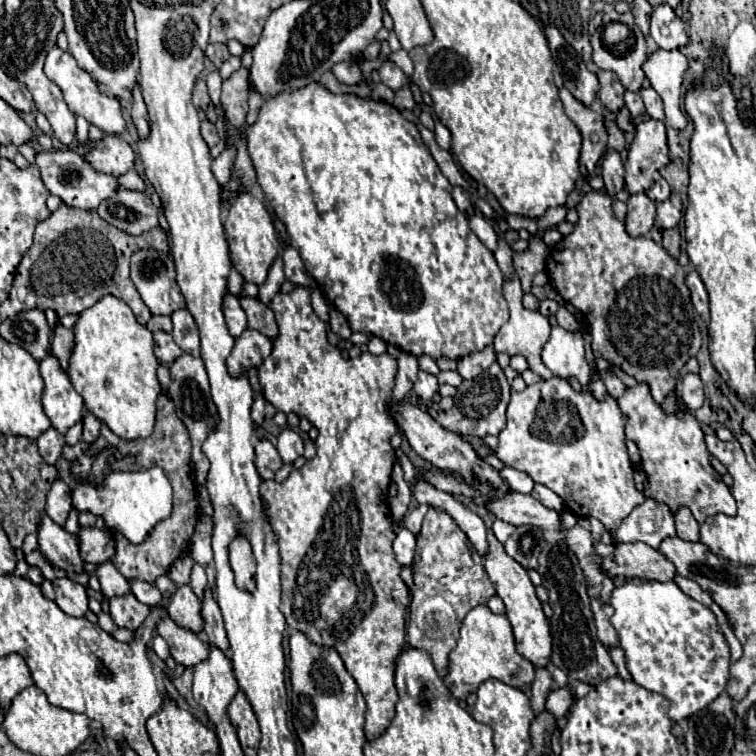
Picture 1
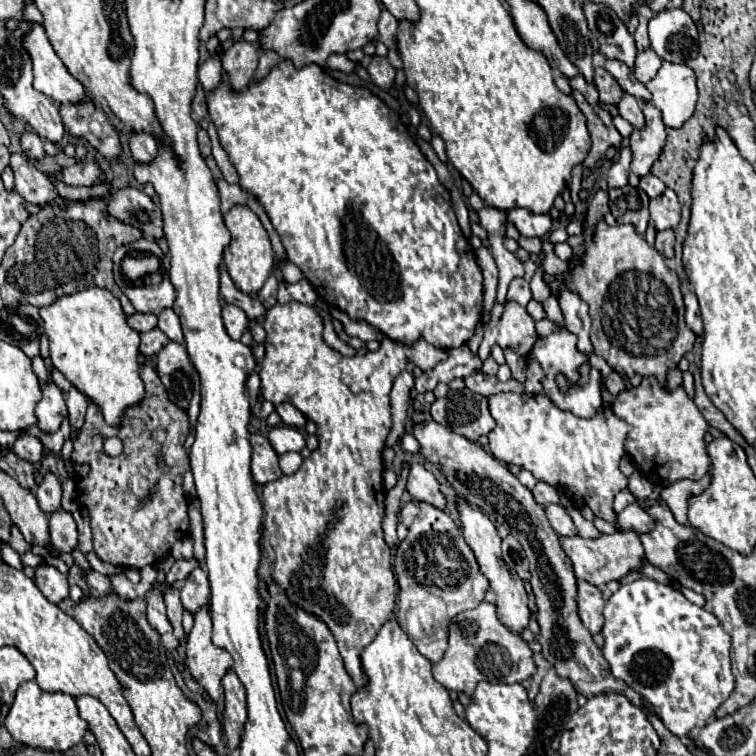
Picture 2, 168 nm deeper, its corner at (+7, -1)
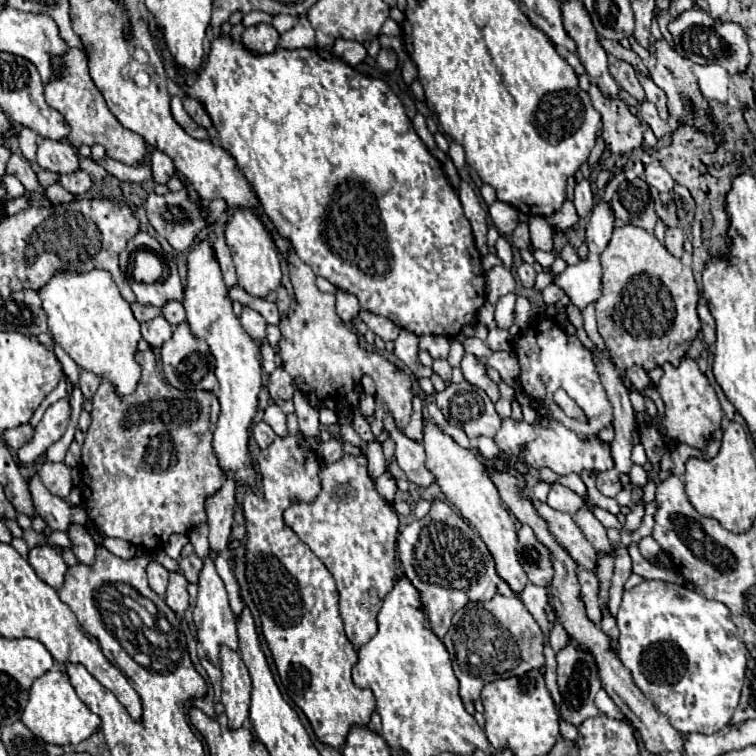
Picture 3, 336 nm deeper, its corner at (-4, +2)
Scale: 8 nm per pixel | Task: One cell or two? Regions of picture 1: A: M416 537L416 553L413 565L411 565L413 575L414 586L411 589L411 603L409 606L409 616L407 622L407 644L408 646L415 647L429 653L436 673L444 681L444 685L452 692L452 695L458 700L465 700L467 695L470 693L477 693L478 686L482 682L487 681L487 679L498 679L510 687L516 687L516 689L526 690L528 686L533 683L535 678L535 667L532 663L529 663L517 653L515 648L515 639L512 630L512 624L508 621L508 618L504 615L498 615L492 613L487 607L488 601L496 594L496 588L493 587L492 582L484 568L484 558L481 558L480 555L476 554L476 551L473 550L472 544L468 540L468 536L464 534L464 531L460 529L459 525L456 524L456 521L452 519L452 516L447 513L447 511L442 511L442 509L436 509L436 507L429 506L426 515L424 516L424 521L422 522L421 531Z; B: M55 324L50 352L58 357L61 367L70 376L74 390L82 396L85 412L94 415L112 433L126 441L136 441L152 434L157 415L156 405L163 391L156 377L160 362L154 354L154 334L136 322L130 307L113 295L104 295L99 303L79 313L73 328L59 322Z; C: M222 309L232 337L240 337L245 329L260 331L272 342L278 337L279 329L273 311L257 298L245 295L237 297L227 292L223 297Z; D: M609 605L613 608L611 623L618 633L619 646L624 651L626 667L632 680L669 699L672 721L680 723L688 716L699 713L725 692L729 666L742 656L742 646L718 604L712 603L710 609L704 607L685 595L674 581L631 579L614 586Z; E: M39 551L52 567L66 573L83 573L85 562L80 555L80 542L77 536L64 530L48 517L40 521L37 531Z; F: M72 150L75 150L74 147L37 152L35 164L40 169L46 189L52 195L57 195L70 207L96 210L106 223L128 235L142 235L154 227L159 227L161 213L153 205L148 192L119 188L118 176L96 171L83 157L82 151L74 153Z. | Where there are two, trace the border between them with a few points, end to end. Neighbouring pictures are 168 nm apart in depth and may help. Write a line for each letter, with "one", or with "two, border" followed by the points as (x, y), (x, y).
A: two, border (486, 605), (475, 606), (461, 620), (456, 642), (448, 653), (448, 672), (443, 680)
B: two, border (73, 327), (74, 346), (68, 359), (67, 370)
C: two, border (238, 297), (239, 305), (246, 318), (247, 328)
D: two, border (709, 610), (713, 613), (718, 629), (726, 643), (726, 659), (730, 664)
E: one
F: two, border (119, 188), (107, 198), (96, 209)

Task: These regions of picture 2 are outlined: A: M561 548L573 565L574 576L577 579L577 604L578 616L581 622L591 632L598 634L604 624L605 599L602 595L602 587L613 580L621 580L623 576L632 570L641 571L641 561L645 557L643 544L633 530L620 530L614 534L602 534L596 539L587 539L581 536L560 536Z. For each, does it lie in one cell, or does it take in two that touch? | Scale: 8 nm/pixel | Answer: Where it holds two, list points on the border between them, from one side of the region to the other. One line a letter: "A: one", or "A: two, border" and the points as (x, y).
A: two, border (577, 580), (584, 579), (600, 589)

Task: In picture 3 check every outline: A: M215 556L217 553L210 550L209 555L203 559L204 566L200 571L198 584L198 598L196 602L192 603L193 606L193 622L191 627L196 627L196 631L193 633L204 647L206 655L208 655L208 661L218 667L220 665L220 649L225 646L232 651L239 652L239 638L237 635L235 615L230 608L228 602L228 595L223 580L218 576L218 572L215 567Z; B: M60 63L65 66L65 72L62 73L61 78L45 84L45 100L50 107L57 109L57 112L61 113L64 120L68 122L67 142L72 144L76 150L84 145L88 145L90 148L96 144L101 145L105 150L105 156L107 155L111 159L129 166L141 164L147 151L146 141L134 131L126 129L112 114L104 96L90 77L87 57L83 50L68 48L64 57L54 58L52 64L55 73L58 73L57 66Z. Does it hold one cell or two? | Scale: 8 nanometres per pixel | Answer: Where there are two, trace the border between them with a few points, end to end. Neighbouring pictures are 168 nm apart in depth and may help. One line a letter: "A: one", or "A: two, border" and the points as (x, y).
A: one
B: one

